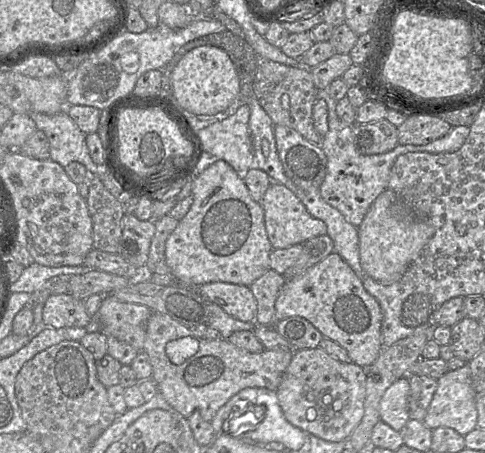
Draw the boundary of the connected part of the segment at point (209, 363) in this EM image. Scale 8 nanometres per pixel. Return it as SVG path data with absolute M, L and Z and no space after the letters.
M154 311L148 320L143 351L153 367L152 380L170 406L186 418L199 412L209 422L242 389L259 387L276 391L294 354L268 349L252 353L227 339L197 338L187 326Z

